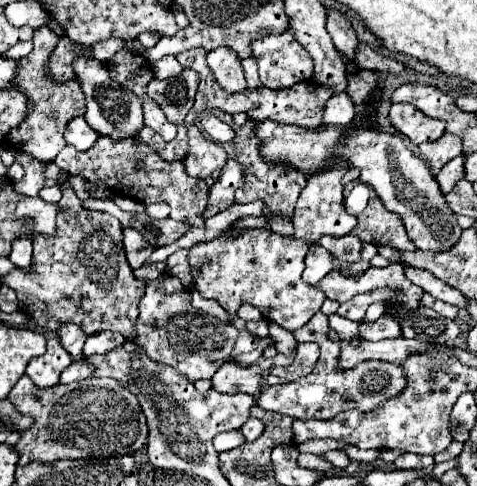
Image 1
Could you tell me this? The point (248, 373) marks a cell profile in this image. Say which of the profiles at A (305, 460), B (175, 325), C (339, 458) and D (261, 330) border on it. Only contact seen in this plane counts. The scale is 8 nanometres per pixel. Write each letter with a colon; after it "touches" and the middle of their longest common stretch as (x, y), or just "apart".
A: apart
B: touches (236, 363)
C: apart
D: apart

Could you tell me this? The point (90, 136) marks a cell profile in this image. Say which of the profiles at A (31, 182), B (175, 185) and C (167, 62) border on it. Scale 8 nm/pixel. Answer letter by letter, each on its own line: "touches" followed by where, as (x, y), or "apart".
A: apart
B: touches (82, 151)
C: apart

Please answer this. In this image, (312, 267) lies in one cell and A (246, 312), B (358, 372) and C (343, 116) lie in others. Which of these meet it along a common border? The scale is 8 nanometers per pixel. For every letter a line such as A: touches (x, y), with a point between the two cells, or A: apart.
A: apart
B: apart
C: apart

